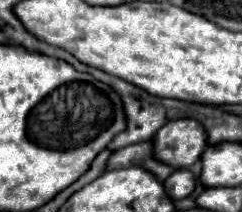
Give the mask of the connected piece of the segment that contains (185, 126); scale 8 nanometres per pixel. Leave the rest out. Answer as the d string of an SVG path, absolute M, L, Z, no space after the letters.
M183 118L167 122L161 130L157 130L151 142L153 158L177 170L191 168L199 160L207 144L207 134L197 120Z

